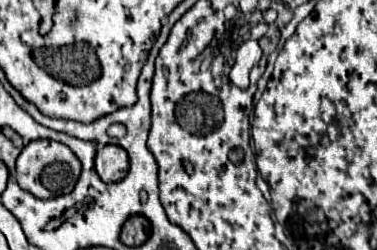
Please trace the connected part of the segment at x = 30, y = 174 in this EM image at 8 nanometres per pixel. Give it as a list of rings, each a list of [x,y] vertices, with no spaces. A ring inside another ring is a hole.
[[[51,139],[31,141],[17,157],[17,183],[19,183],[19,187],[39,199],[51,199],[51,197],[71,193],[79,175],[81,175],[79,159],[75,157],[75,153],[67,145],[63,145],[59,141],[51,141]]]

